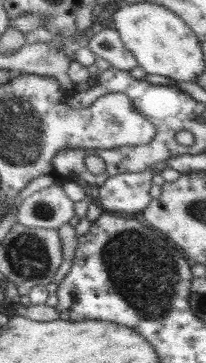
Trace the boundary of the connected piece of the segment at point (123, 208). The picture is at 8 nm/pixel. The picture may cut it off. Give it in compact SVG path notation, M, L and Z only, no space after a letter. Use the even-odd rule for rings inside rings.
M151 168L140 173L124 172L107 177L98 188L96 202L105 211L121 214L123 216L139 216L146 209L152 198L149 195L151 185L157 180Z

